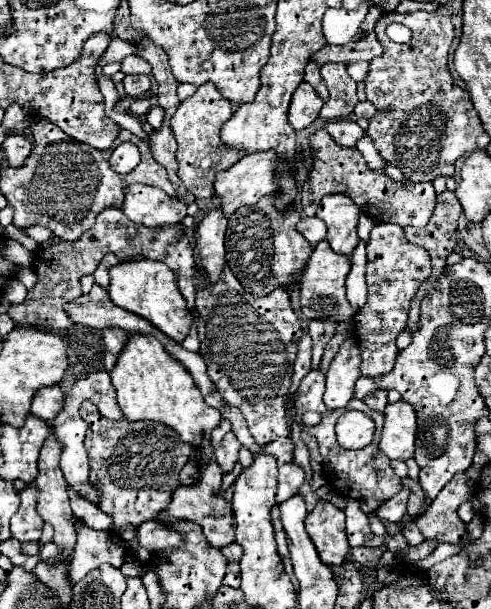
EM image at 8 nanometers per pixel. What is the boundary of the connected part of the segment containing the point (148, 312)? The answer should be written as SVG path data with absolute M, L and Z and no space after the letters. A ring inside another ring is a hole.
M131 260L113 266L109 274L111 274L109 296L119 308L145 318L147 322L153 322L155 328L159 328L167 338L179 344L189 336L193 324L193 312L187 310L187 302L181 296L175 282L175 274L169 266L153 260Z

